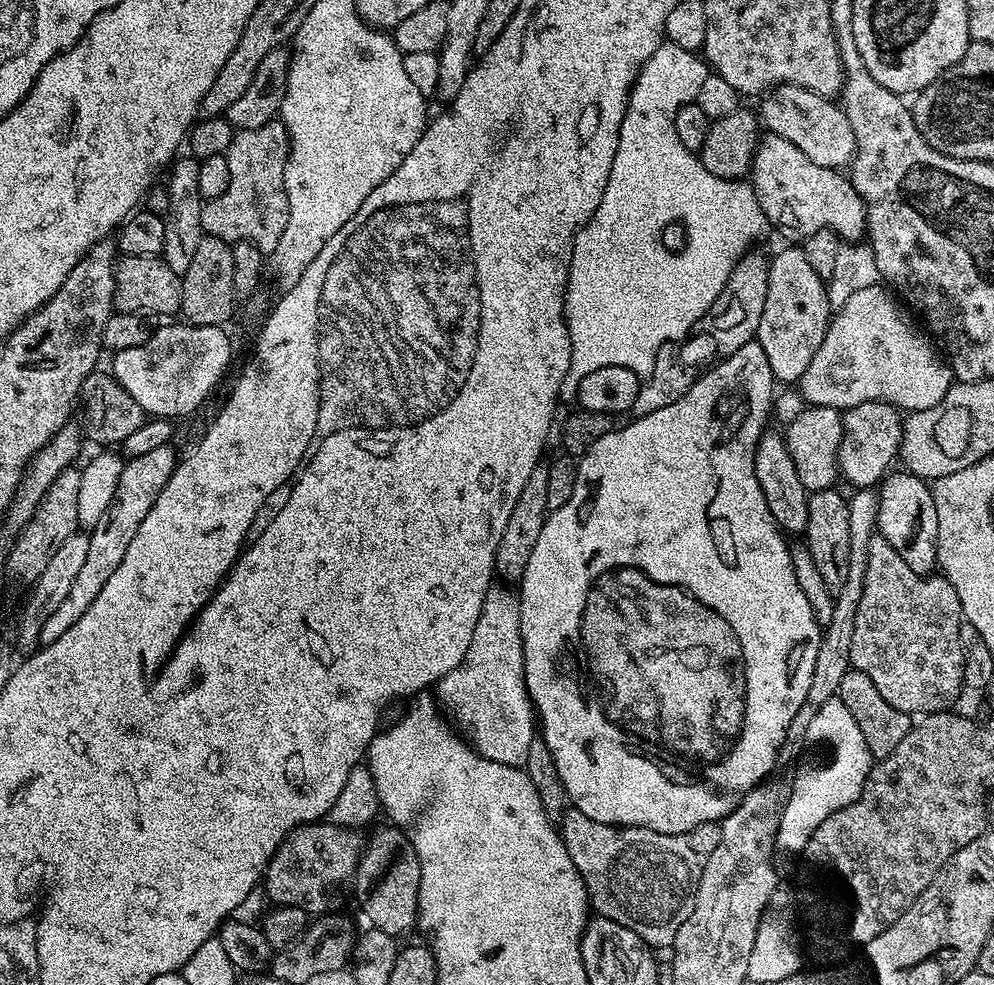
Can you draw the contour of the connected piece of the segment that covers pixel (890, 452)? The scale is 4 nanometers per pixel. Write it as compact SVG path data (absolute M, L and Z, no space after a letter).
M885 400L862 402L843 413L844 433L836 463L839 475L853 484L853 489L875 489L885 479L888 467L900 455L904 421L901 409Z

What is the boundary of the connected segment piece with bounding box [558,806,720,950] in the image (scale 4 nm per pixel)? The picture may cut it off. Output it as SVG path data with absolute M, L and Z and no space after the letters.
M572 806L569 807L569 812L558 820L558 831L570 858L574 858L574 866L578 866L578 874L582 874L591 911L597 917L612 919L629 927L652 950L671 949L679 927L694 910L699 879L702 878L710 854L718 844L720 824L703 824L682 834L662 834L649 828L626 828L594 822L594 818L586 818L582 810Z

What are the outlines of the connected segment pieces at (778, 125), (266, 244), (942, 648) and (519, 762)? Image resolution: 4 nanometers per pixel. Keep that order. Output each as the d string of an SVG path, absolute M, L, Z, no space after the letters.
M782 84L771 89L760 102L758 116L771 135L786 138L786 142L798 146L798 150L802 150L802 154L818 166L844 170L851 165L856 157L854 130L850 130L850 118L846 118L839 103L793 84Z
M279 118L254 130L239 129L227 150L230 162L230 186L226 194L204 200L202 226L205 233L224 239L231 246L253 244L258 251L270 254L282 239L288 221L288 199L284 175L288 165L288 131Z
M882 538L870 542L865 578L865 592L854 622L853 645L850 646L851 667L866 674L882 693L882 698L909 714L943 712L964 688L964 647L960 625L964 611L958 590L942 574L919 576Z
M508 586L489 588L478 626L474 626L474 638L470 638L470 650L450 674L441 678L438 691L441 702L464 723L467 739L481 756L523 769L532 756L532 731L537 731L538 724L524 677L520 600L512 592Z

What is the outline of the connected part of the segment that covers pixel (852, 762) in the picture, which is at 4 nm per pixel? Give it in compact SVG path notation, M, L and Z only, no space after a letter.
M838 698L827 701L818 708L814 720L810 723L807 743L813 748L821 748L824 757L808 769L797 771L789 794L789 802L782 814L781 826L777 832L776 847L782 853L803 853L808 839L838 810L854 802L864 788L868 773L874 763L868 753L866 738L858 730L858 722L850 715L850 710Z

